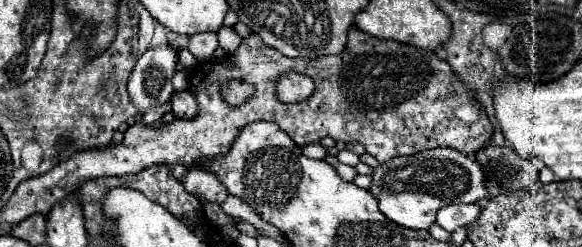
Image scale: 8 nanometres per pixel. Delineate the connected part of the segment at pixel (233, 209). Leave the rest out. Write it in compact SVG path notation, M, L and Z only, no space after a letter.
M228 196L226 202L222 204L222 210L224 210L228 216L232 216L232 218L240 218L240 220L250 222L250 224L256 226L256 228L266 228L266 222L260 220L260 216L258 216L242 198Z

